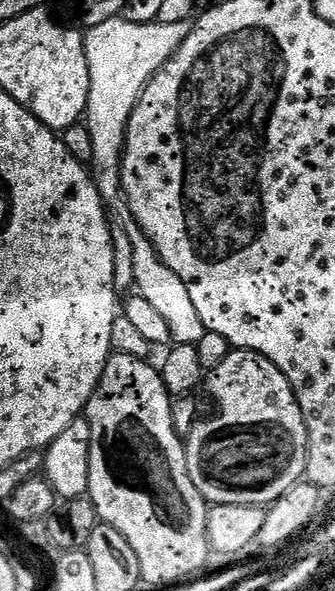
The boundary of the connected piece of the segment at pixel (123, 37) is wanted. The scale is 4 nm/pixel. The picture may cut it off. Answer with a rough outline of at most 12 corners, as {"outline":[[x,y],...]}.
{"outline":[[188,23],[87,28],[93,157],[119,160],[128,119]]}

